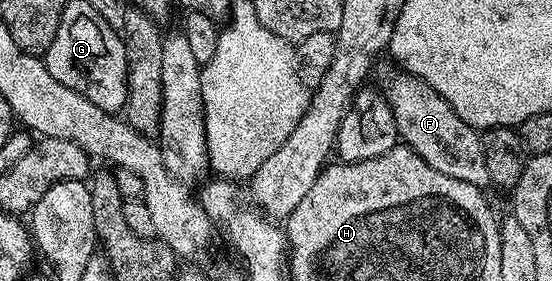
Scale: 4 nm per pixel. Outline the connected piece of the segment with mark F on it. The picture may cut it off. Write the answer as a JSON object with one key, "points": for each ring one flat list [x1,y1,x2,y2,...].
{"points":[[388,62,376,64,375,83,390,103,400,142,419,153,431,169,439,169,439,173,447,173,447,177,459,177,459,181,467,181,476,187,488,188,490,182,487,161,483,161,482,132,467,125,467,121,451,109,449,102,438,91,431,89,431,85,427,85,427,81,415,77,396,62]]}

